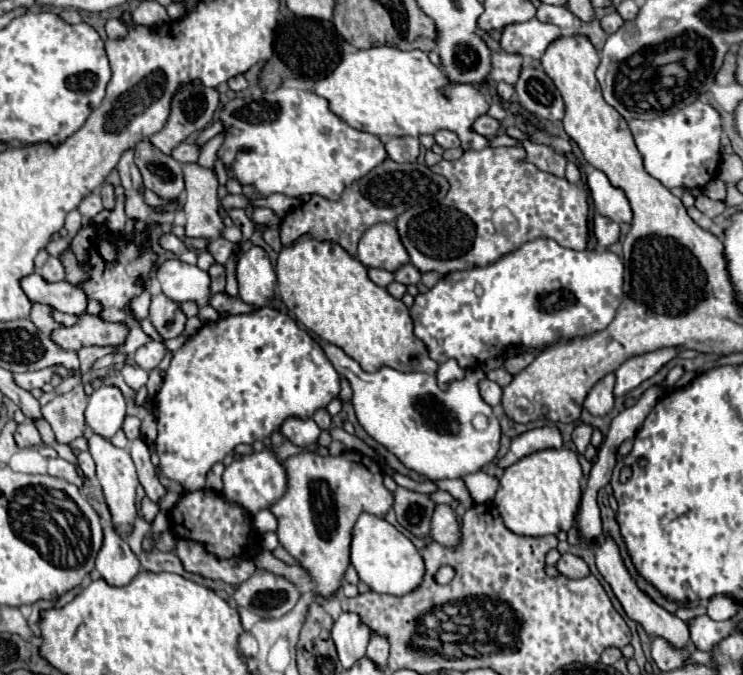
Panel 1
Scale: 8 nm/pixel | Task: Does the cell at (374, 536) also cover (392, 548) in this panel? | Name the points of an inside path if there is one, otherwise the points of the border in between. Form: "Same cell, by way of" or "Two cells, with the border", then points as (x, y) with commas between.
Same cell, by way of (387, 548)

